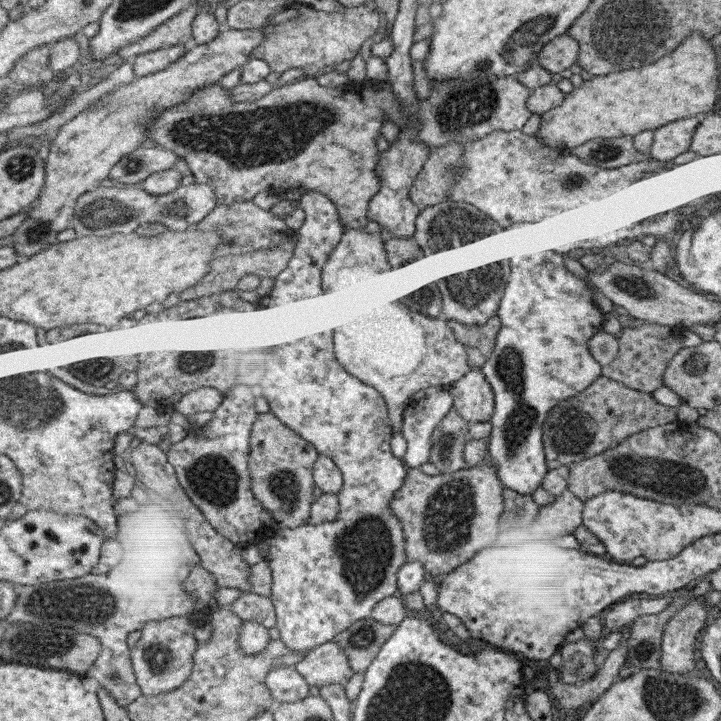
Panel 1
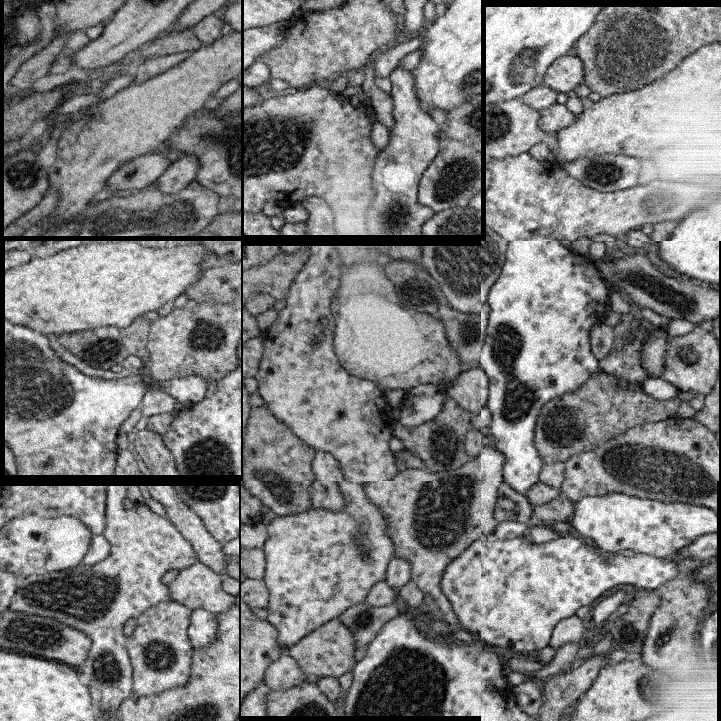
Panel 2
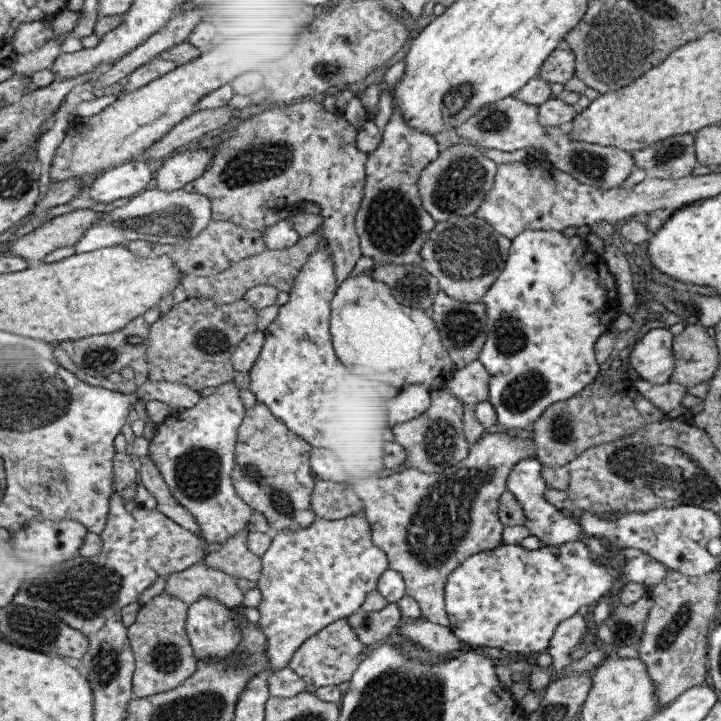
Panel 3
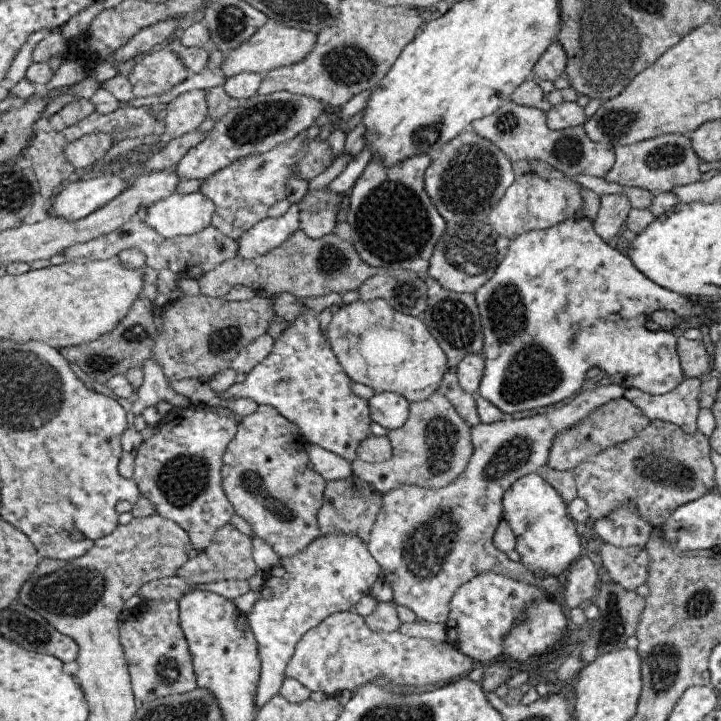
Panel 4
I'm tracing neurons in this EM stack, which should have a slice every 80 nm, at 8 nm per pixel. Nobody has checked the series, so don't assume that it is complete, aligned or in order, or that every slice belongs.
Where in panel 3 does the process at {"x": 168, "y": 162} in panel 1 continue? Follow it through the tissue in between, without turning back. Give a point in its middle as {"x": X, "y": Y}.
{"x": 125, "y": 181}

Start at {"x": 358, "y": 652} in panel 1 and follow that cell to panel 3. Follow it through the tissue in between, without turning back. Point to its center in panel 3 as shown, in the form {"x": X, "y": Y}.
{"x": 370, "y": 628}

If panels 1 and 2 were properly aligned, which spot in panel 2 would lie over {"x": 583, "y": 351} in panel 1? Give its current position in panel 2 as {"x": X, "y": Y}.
{"x": 579, "y": 341}

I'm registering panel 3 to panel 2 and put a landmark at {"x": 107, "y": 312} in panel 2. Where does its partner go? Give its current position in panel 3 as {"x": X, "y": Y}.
{"x": 102, "y": 318}

